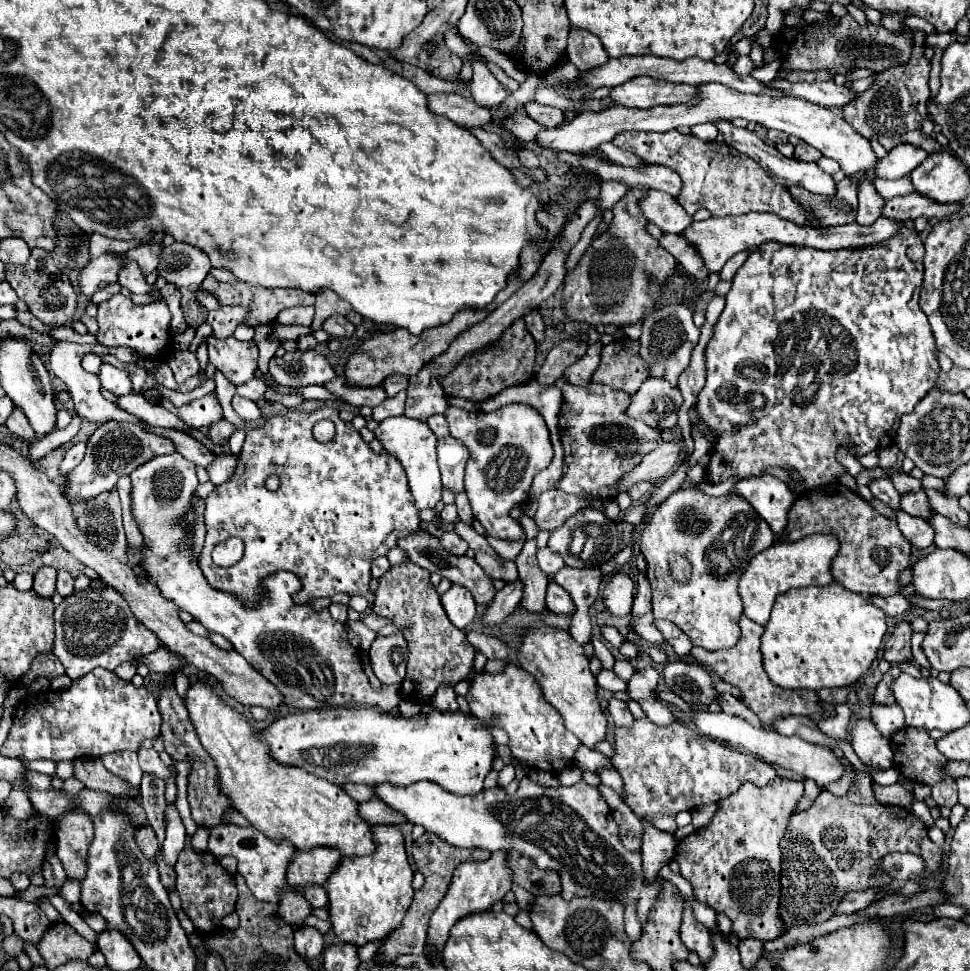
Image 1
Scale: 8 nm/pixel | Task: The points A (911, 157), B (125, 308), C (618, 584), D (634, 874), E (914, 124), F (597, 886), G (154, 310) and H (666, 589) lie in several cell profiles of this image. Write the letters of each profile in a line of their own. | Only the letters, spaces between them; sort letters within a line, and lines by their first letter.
A
B G
C
D F
E
H

